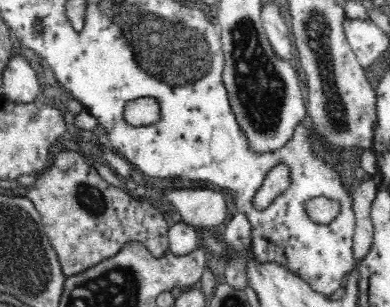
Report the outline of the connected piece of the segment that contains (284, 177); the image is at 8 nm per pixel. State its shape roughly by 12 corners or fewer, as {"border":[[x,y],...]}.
{"border":[[285,159],[255,190],[251,205],[265,210],[291,184]]}

